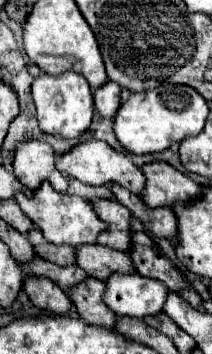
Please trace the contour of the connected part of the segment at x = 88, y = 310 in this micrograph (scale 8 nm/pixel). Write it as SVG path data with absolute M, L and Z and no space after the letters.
M88 278L70 290L70 298L86 324L114 330L116 314L104 304L104 292L106 292L104 282Z

